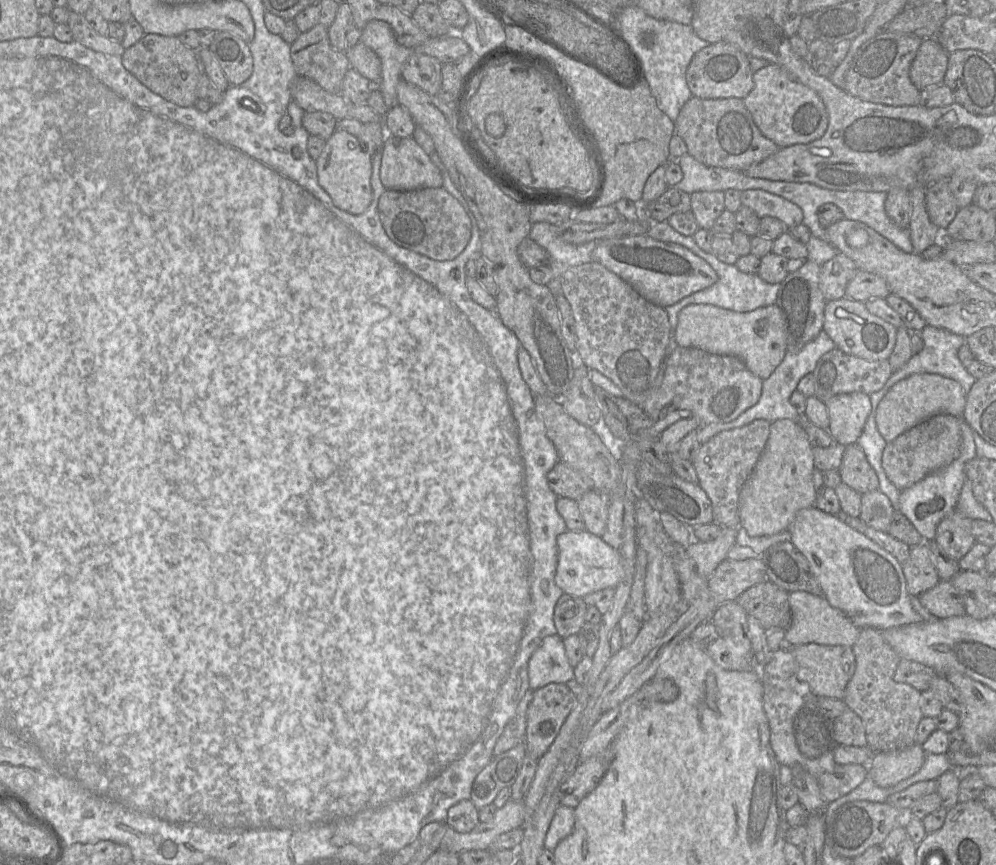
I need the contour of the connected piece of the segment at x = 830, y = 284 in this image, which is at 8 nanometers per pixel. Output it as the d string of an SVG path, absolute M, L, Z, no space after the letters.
M843 253L821 265L820 289L827 301L846 297L846 286L859 271L856 264Z

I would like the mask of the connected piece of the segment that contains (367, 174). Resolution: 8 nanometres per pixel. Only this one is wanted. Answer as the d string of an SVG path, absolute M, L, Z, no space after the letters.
M335 130L326 140L325 146L316 160L319 185L328 193L339 209L360 215L372 201L372 161L363 150L358 137L345 130Z

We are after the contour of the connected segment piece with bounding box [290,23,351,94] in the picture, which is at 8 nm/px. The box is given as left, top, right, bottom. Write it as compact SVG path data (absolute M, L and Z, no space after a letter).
M318 23L301 33L290 45L290 56L298 77L306 77L332 94L341 94L342 81L351 68L345 52L332 47L328 28Z

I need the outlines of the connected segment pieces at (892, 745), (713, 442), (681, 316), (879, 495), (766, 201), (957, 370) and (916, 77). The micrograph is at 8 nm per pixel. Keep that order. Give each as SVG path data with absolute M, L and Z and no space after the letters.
M862 628L852 646L855 670L846 685L843 701L863 721L867 744L873 752L888 752L910 746L923 714L919 701L921 692L907 683L893 680L900 657L885 641L881 631Z
M756 419L742 427L722 431L701 444L692 464L697 473L698 485L712 503L713 523L723 528L740 526L739 494L765 448L770 424L765 419Z
M776 303L744 313L711 304L688 305L678 314L676 342L678 346L694 347L712 354L737 356L762 380L773 373L787 352L784 319Z
M879 489L861 495L859 518L869 527L887 532L894 513L889 498Z
M761 189L741 191L741 204L753 210L760 219L766 216L779 219L786 230L803 222L800 207L779 195Z
M926 325L919 333L923 340L923 349L919 353L912 355L910 360L902 368L894 371L882 389L869 395L872 409L877 409L879 399L885 396L895 383L912 374L919 373L938 374L959 382L964 390L966 398L966 395L976 381L976 379L967 372L967 369L958 358L958 350L966 343L966 337L954 334L943 328L929 325Z
M936 38L922 40L911 64L909 76L920 91L943 82L949 53Z

